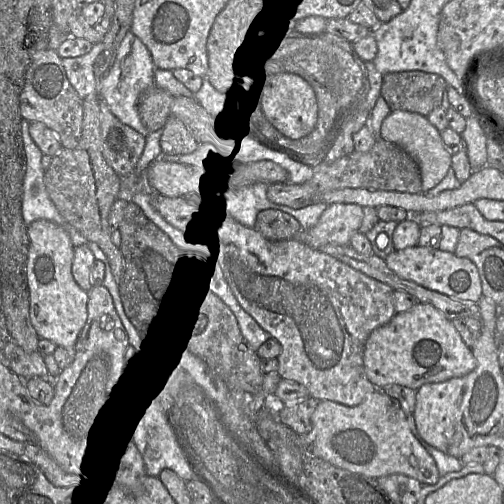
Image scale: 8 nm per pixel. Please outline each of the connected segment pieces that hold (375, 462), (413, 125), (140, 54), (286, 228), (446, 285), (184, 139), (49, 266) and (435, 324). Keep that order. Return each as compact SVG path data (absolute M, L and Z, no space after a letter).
M376 389L362 403L356 406L346 406L331 400L320 400L311 416L312 430L310 431L309 434L301 435L301 436L306 437L306 448L309 449L309 452L312 455L321 458L336 467L343 468L352 472L356 472L371 478L378 478L390 474L403 474L413 479L416 479L422 485L423 484L433 485L437 483L440 478L436 462L432 458L432 456L428 453L428 451L414 437L408 426L406 417L407 415L400 407L398 399L391 398L383 389Z
M402 110L391 111L382 123L380 137L399 146L415 160L421 176L421 193L437 186L451 168L452 154L445 148L441 133L423 115Z
M130 30L122 40L107 81L97 81L97 96L108 106L112 114L122 123L130 126L145 137L150 133L143 124L138 104L142 94L155 85L154 75L156 68L152 55L143 42Z
M267 209L258 213L255 230L267 240L283 241L294 238L303 229L290 214L278 209Z
M412 246L393 250L384 259L388 268L403 279L414 281L430 290L443 293L459 301L478 303L482 298L482 284L477 266L468 258L459 257L453 252Z
M171 115L161 130L160 147L162 155L181 155L195 152L199 144L185 124Z
M36 220L28 225L30 240L26 262L26 283L30 295L30 320L40 338L52 341L58 347L74 349L88 318L88 292L82 290L72 275L75 247L70 236L61 226L48 221Z
M418 302L409 310L396 313L387 324L370 333L364 345L363 362L366 375L376 388L400 384L414 390L423 384L465 376L477 365L471 348L463 341L453 322L433 305L422 302Z

